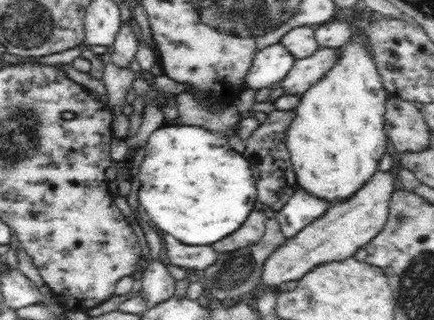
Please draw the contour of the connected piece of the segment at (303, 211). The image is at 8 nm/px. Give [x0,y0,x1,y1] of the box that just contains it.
[275,187,332,241]

